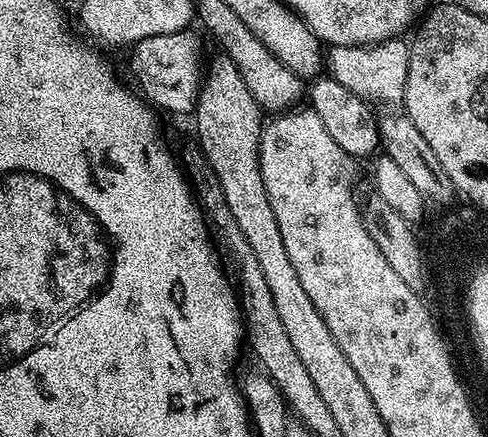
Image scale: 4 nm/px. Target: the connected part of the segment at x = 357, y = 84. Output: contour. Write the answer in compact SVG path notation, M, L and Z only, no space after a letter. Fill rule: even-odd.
M395 37L385 39L382 43L372 43L369 47L330 47L324 63L328 71L330 67L329 78L341 90L350 91L371 104L401 104L406 98L409 60L410 48L407 40Z

